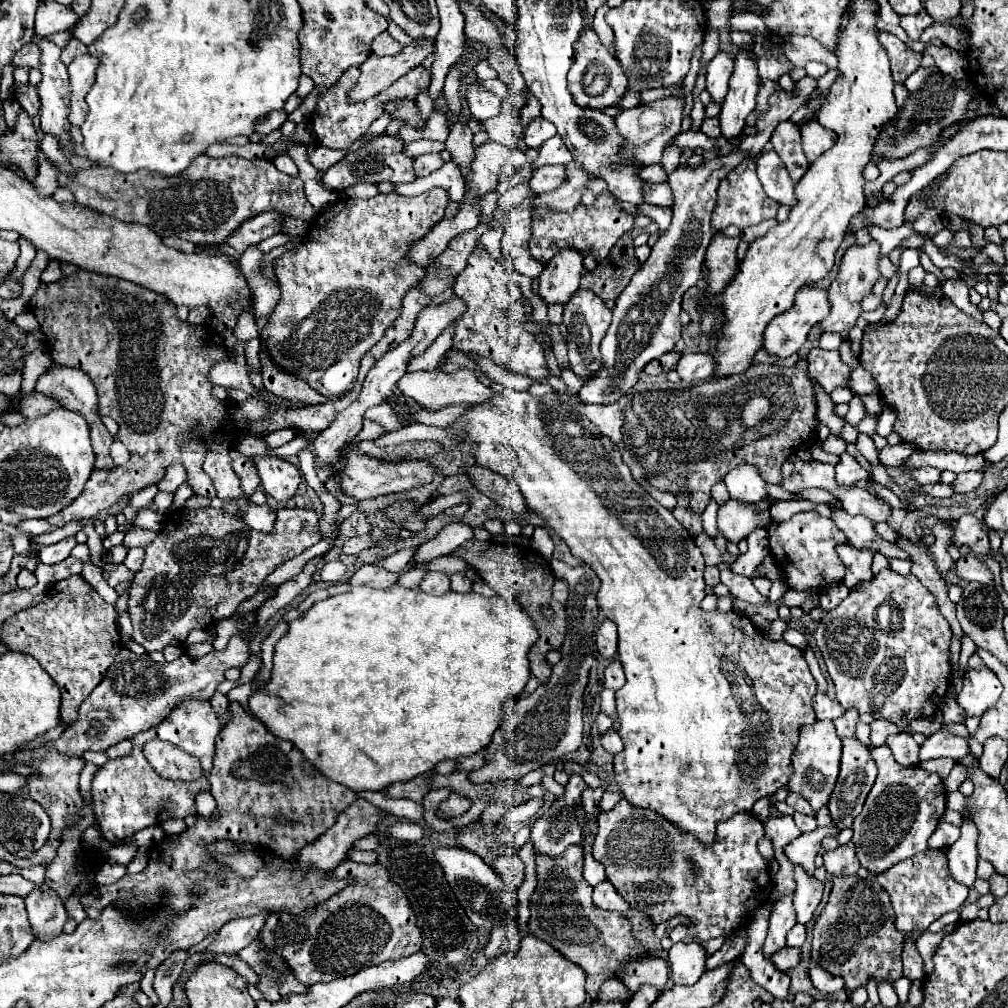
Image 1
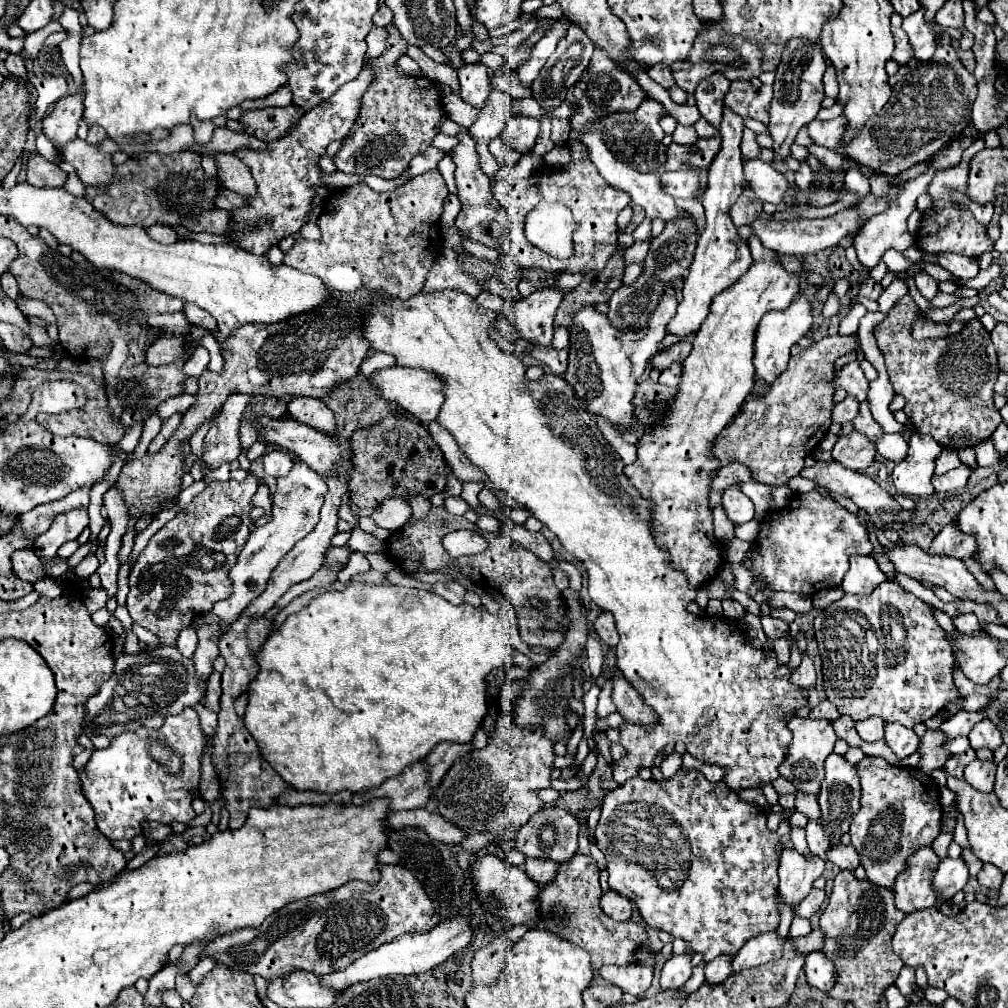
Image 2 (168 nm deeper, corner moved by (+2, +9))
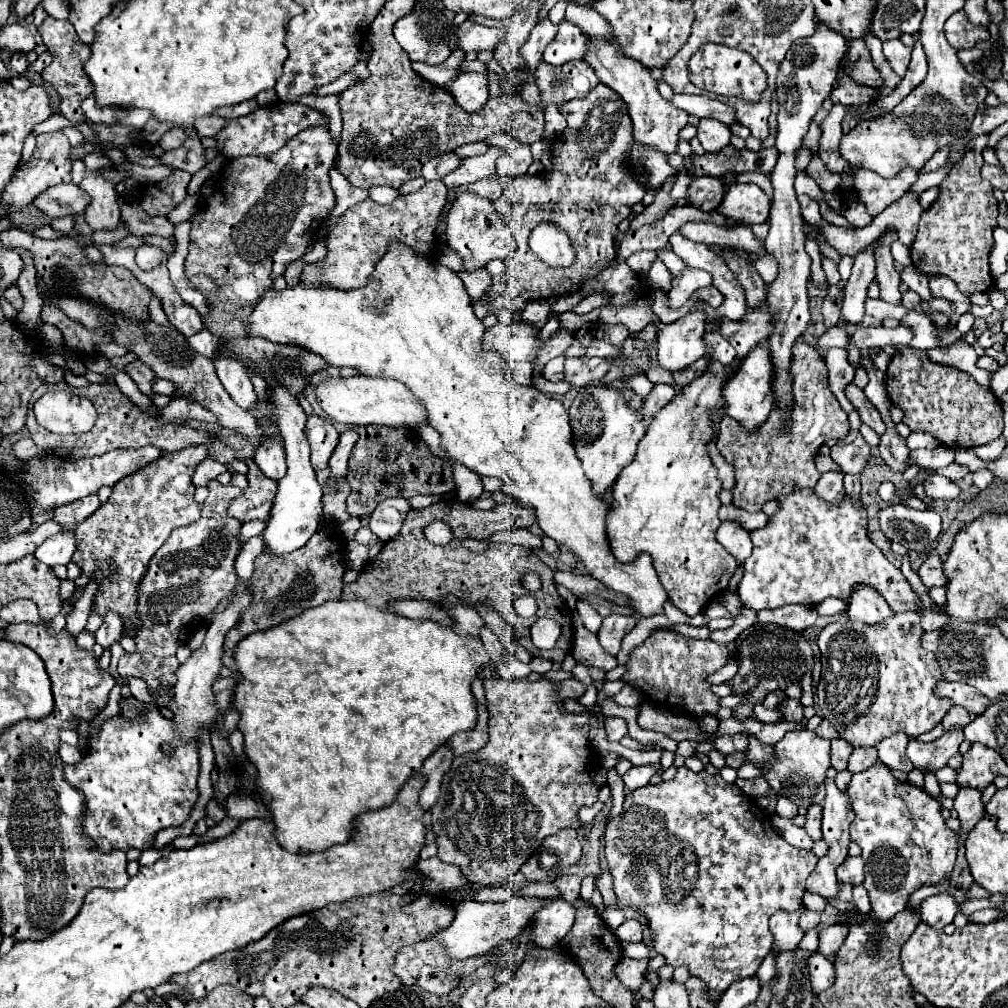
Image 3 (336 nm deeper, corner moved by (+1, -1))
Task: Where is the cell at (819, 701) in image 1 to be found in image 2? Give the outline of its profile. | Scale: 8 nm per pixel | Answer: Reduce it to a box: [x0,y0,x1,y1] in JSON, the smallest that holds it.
[810,701,840,721]

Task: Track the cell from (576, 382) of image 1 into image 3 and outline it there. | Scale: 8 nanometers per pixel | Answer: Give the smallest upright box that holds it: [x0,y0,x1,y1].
[483,321,541,361]

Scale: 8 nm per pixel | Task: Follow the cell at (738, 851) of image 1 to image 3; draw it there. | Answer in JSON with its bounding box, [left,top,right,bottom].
[605,765,817,999]

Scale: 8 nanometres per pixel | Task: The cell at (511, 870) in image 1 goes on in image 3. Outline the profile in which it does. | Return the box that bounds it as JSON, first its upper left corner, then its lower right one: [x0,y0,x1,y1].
[555,875,581,903]

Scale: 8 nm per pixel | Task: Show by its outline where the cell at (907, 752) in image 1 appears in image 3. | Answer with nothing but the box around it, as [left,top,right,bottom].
[877,733,913,773]

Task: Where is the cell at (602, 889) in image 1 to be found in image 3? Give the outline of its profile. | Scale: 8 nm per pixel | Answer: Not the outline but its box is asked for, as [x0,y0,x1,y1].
[615,919,643,943]

